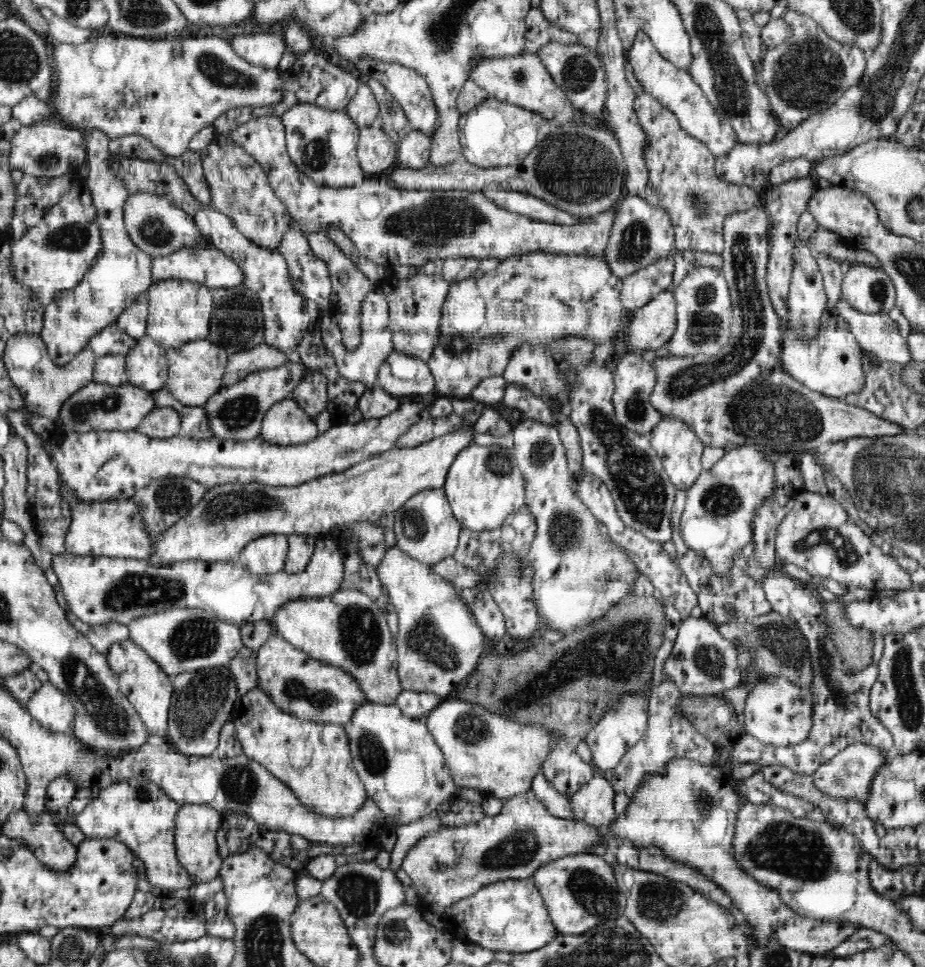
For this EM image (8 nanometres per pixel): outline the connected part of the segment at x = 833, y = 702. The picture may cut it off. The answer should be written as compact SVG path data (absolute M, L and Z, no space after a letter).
M777 561L774 570L764 574L763 589L774 611L794 619L808 640L808 651L812 659L812 726L808 736L794 746L774 746L758 741L752 735L744 734L733 746L731 754L738 764L760 763L763 766L784 765L791 771L812 775L825 762L834 758L844 748L856 743L880 747L885 752L893 748L892 733L880 723L870 706L870 692L877 681L878 664L884 650L883 635L874 634L873 660L862 670L853 672L843 661L836 645L832 643L824 621L823 603L812 588L782 570L782 562Z

